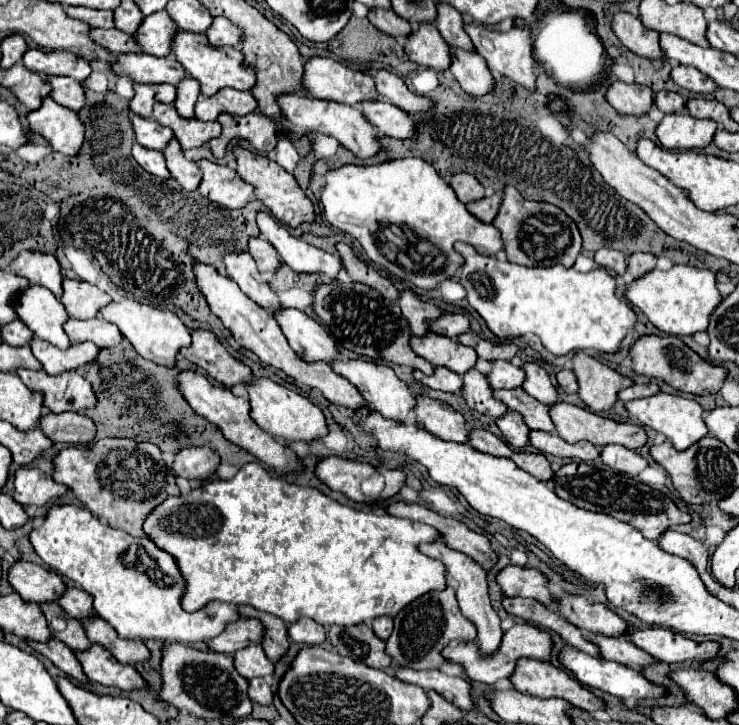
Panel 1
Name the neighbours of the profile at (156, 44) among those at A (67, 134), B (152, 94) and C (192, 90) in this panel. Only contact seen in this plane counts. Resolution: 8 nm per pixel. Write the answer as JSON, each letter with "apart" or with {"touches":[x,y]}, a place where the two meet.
{"A":"apart","B":"apart","C":"apart"}

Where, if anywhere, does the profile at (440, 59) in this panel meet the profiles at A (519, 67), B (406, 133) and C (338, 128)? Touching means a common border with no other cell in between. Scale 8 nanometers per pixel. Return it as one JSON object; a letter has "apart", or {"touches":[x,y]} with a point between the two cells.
{"A":"apart","B":"apart","C":"apart"}

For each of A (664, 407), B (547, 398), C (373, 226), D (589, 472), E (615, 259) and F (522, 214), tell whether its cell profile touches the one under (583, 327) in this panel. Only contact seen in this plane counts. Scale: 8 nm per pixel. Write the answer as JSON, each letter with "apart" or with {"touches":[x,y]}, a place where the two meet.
{"A":"apart","B":"apart","C":{"touches":[462,255]},"D":"apart","E":{"touches":[606,269]},"F":{"touches":[539,266]}}

